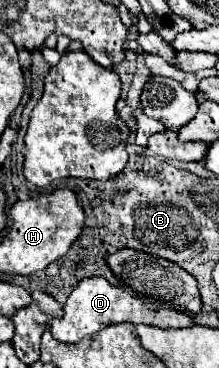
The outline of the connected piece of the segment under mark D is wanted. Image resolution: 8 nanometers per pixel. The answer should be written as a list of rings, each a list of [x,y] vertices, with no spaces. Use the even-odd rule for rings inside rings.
[[[90,277],[90,279],[82,279],[74,287],[74,291],[70,293],[70,297],[68,297],[68,301],[64,305],[64,315],[52,321],[50,331],[62,343],[78,343],[80,339],[100,331],[106,325],[124,323],[124,321],[130,321],[134,325],[136,323],[146,323],[146,325],[154,325],[154,327],[162,327],[162,329],[172,329],[172,327],[178,329],[178,327],[192,327],[194,325],[192,317],[182,313],[182,311],[166,309],[166,307],[150,309],[132,291],[116,287],[116,285],[112,285],[110,281],[106,281],[102,277]]]

